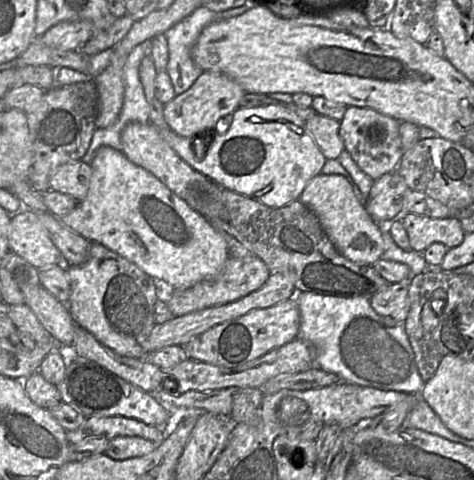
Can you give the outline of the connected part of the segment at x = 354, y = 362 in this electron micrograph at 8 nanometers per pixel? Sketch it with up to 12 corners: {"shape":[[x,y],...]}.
{"shape":[[297,292],[300,338],[344,382],[421,394],[403,324]]}

